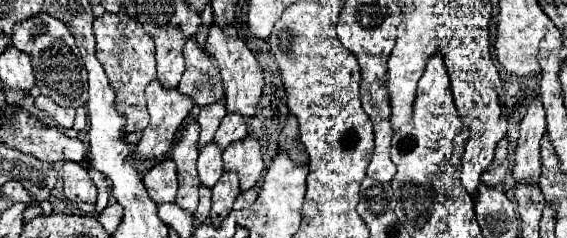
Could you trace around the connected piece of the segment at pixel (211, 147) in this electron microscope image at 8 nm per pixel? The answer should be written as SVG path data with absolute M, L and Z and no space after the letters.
M209 142L199 152L199 178L205 186L215 186L223 174L223 160L221 150L215 142Z

